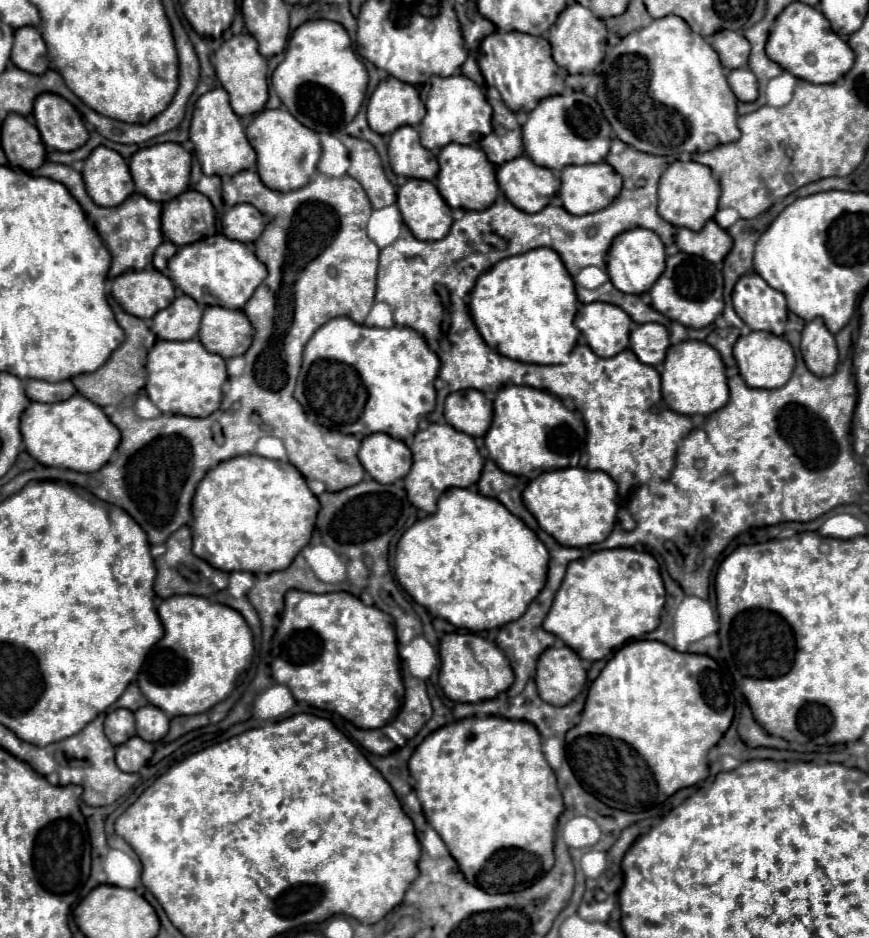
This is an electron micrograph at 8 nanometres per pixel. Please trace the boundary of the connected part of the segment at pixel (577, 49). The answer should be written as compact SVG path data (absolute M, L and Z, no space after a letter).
M578 3L566 7L558 15L556 23L548 31L548 41L552 45L554 61L572 75L594 71L600 65L600 61L604 59L604 51L606 51L606 31L604 31L602 21L596 19L586 7L582 7Z

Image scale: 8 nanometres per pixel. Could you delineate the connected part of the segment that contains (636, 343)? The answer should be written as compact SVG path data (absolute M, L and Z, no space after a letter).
M646 323L634 327L630 333L630 349L636 353L638 361L646 365L658 365L666 357L668 349L668 331L660 323Z

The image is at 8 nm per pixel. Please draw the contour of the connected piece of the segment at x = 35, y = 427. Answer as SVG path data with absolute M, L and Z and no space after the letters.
M80 393L60 403L30 403L26 413L22 413L20 429L26 451L38 463L80 473L98 471L102 465L108 463L120 443L120 433L104 415L104 411Z

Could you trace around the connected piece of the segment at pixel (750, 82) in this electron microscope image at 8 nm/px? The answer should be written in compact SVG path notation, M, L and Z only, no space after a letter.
M748 67L730 71L728 73L728 83L730 83L730 89L734 91L738 101L756 101L758 81L756 81L754 73L750 73Z

